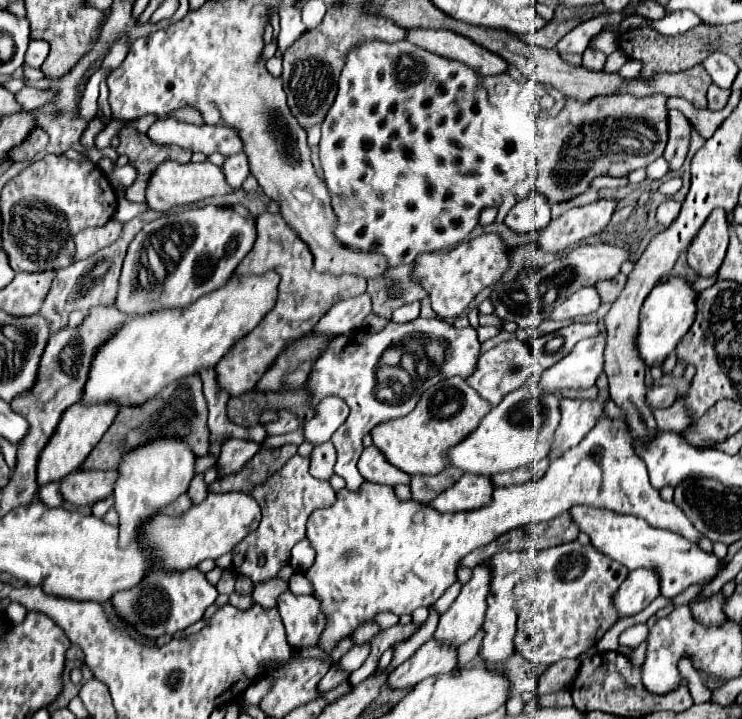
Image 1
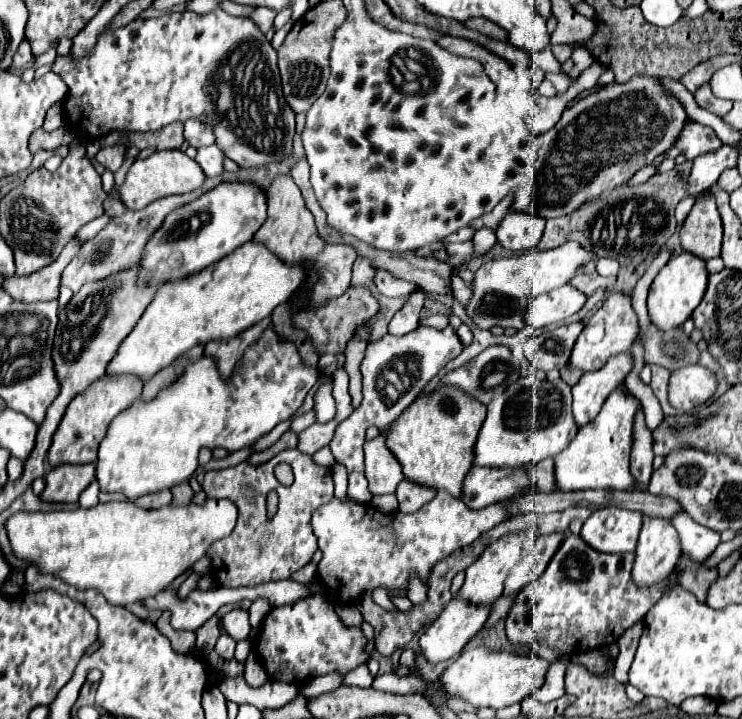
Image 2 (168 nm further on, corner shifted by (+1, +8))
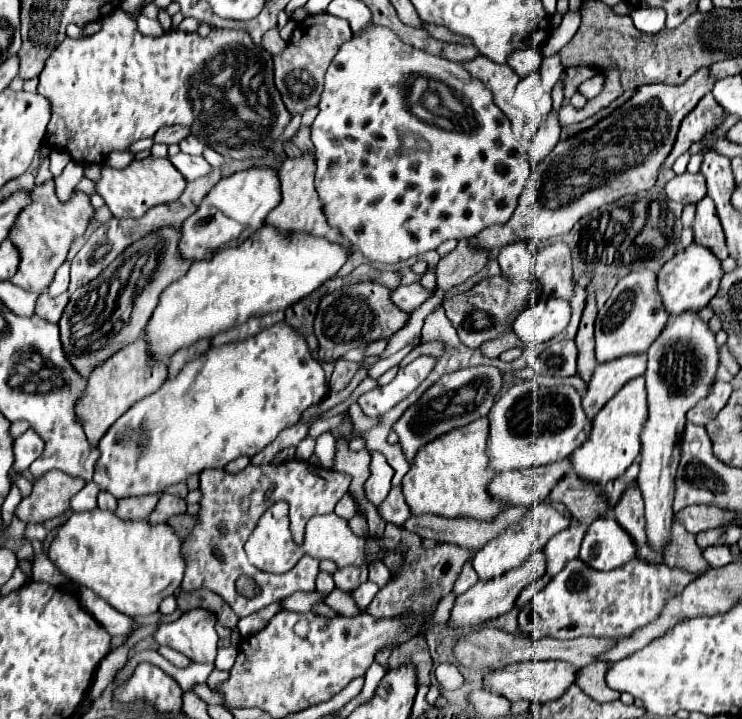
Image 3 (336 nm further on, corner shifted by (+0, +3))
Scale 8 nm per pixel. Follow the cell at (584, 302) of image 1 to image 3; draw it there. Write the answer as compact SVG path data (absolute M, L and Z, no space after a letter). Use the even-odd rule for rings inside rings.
M540 298L534 308L532 306L526 308L514 320L512 330L526 344L542 344L542 342L552 340L556 334L560 334L566 328L568 322L570 322L570 304L566 300L560 300L560 298Z

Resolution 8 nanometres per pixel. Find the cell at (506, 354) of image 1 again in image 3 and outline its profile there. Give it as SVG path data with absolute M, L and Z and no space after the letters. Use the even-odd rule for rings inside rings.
M476 366L476 368L466 368L466 370L452 372L452 374L444 374L392 426L392 430L400 438L400 446L406 456L406 462L412 464L416 452L424 444L444 436L450 430L462 428L470 424L472 420L486 416L500 388L502 388L502 372L494 366Z

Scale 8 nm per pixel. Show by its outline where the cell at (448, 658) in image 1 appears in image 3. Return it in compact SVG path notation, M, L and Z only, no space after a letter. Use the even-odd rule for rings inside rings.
M538 550L534 552L528 560L526 560L520 568L514 568L514 570L508 570L506 574L498 576L498 578L492 578L488 582L478 582L474 584L468 592L460 594L454 602L454 608L452 608L452 614L450 614L450 624L456 626L456 628L462 628L462 626L476 626L476 624L482 624L490 618L496 618L500 614L506 614L514 608L514 602L518 598L518 594L522 592L524 586L528 586L530 582L538 580L544 576L546 572L546 560L544 560L544 550Z

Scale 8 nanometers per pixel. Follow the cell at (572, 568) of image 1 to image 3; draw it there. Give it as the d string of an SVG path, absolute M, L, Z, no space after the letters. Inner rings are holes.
M580 558L556 574L550 584L532 596L530 604L518 614L518 626L524 634L544 630L552 638L622 638L658 618L664 602L680 594L694 578L690 572L668 568L666 564L654 566L640 558L630 560L612 572L598 572L582 564Z

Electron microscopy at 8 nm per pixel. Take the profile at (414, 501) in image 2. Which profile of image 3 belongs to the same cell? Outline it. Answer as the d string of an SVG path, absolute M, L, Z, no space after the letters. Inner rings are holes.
M394 486L388 494L388 498L378 506L378 514L382 516L384 522L388 524L396 524L396 526L402 526L404 520L408 520L412 514L410 514L410 508L404 500L404 494L402 494L402 488L400 486Z

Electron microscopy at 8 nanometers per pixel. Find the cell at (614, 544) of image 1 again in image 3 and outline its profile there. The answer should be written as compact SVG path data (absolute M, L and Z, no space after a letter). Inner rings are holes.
M602 518L590 524L580 550L580 560L584 564L608 572L632 558L636 558L636 546L614 518Z

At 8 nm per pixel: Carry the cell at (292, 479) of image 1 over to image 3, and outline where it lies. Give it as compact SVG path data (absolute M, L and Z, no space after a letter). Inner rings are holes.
M286 460L282 464L262 464L262 466L250 464L238 474L228 474L224 470L204 470L200 474L202 498L198 502L200 510L196 512L198 522L184 542L186 574L182 580L182 590L194 592L194 590L206 588L210 592L216 592L218 596L228 600L228 604L234 608L236 616L240 618L250 616L272 602L280 602L282 598L288 598L294 592L312 592L316 588L314 582L318 576L318 560L304 554L290 572L268 574L254 568L248 562L244 544L250 532L254 530L258 518L262 516L262 512L278 500L286 500L290 504L292 538L296 544L302 544L306 522L316 514L334 512L336 502L348 492L350 480L352 478L346 472L322 470L320 466L314 466L302 460ZM220 526L224 526L226 530L222 532ZM238 576L254 578L256 584L262 588L262 594L252 600L240 596L234 588L234 582Z

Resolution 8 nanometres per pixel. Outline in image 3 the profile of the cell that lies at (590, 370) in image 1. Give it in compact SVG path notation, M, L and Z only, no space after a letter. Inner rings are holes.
M638 270L624 276L612 296L606 300L604 308L596 318L596 362L608 362L626 354L642 354L650 348L650 344L660 336L666 326L668 312L664 308L662 296L656 286L656 272Z

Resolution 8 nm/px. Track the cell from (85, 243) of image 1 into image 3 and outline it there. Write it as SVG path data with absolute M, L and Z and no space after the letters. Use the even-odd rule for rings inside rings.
M42 292L38 302L36 302L36 314L48 322L54 322L58 324L64 308L68 304L68 294L62 294L62 296L56 296L56 298L50 298L48 292Z

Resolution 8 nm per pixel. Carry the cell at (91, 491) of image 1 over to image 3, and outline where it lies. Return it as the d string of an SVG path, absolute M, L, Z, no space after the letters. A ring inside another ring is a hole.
M46 472L32 484L30 496L22 498L14 516L22 522L44 522L64 514L70 508L70 498L84 488L82 478L66 476L64 472Z

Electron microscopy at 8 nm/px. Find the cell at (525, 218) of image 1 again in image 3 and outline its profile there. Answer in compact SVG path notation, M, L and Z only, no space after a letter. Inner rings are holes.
M514 242L500 250L498 256L500 264L500 276L504 276L508 282L518 284L522 280L530 280L532 276L532 254L528 250L526 242Z

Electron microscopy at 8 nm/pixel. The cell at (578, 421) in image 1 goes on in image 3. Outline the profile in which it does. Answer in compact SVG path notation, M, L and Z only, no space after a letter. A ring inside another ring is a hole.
M628 354L620 356L612 362L598 364L594 370L594 376L590 380L588 392L582 398L582 406L586 416L592 420L600 408L632 378L644 374L646 354Z

